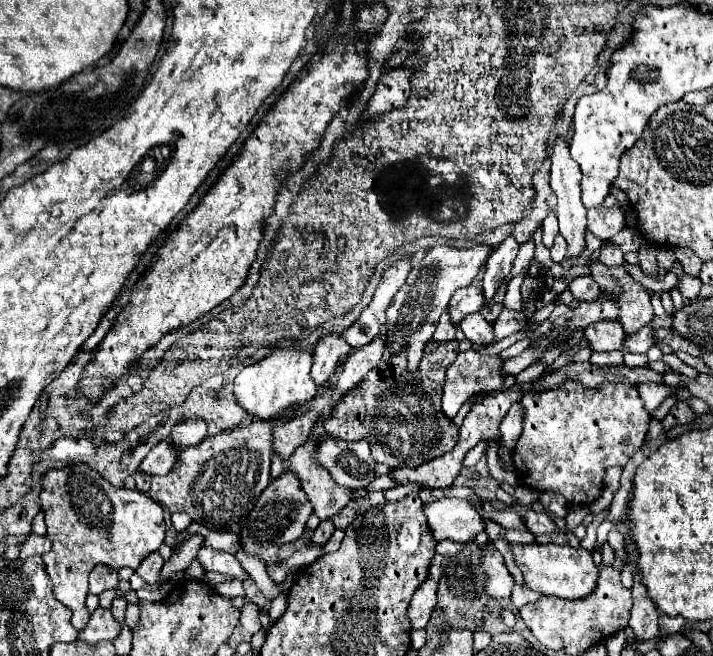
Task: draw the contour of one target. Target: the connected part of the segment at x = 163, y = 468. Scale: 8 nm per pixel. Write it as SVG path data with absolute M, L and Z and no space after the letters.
M162 439L162 443L158 443L142 461L140 471L144 473L152 473L152 475L166 475L170 471L170 467L174 467L180 451L176 451L178 447L174 447L174 443Z

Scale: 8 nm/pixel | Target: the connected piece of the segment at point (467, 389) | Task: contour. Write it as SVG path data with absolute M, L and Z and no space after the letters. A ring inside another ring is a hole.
M472 349L458 353L456 361L446 371L442 393L444 415L452 419L470 395L500 389L504 383L502 365L504 359L500 355L482 355Z

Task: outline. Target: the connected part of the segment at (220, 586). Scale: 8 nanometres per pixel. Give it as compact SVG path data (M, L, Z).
M239 580L218 583L215 585L215 591L218 595L222 595L222 597L246 597L243 584Z

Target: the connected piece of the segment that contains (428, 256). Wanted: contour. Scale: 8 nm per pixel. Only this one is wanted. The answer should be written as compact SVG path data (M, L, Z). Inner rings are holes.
M486 243L474 245L470 249L436 245L424 253L420 263L416 263L416 259L414 259L412 271L410 271L404 287L400 287L392 307L388 307L388 321L386 321L390 353L398 353L402 349L402 345L408 343L408 367L410 367L410 371L418 367L418 361L422 359L422 349L432 339L432 333L438 325L442 311L450 303L450 297L456 293L456 289L472 283L472 279L484 267L490 253L492 253L492 247Z

